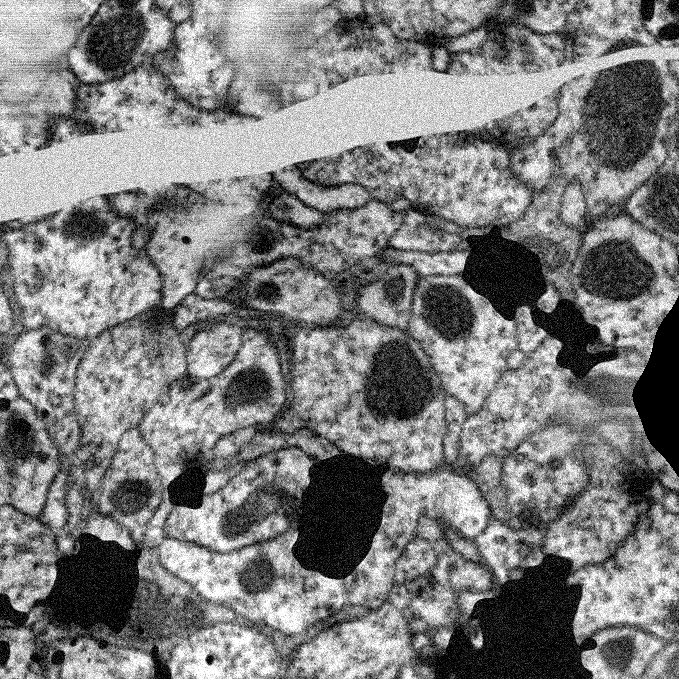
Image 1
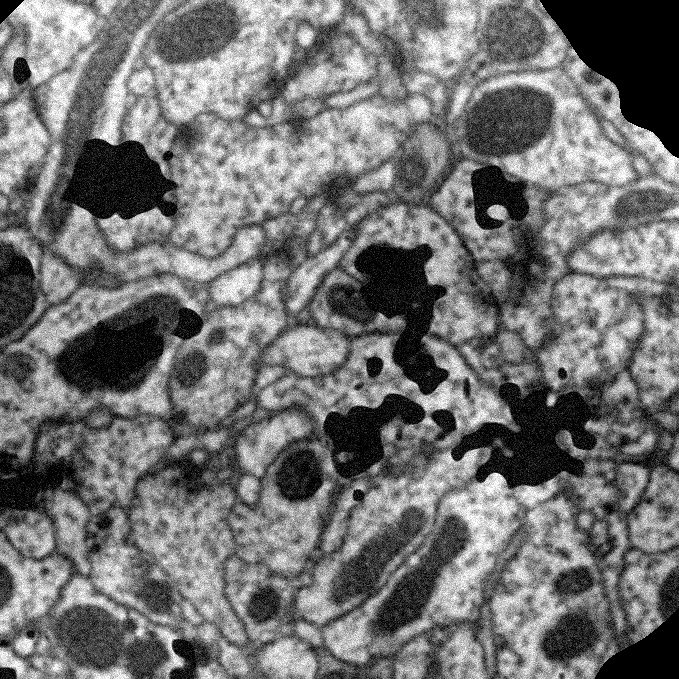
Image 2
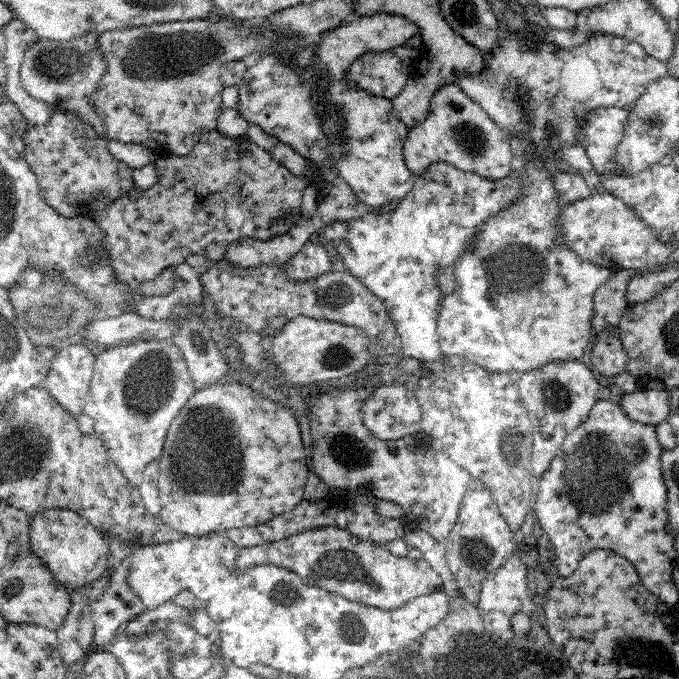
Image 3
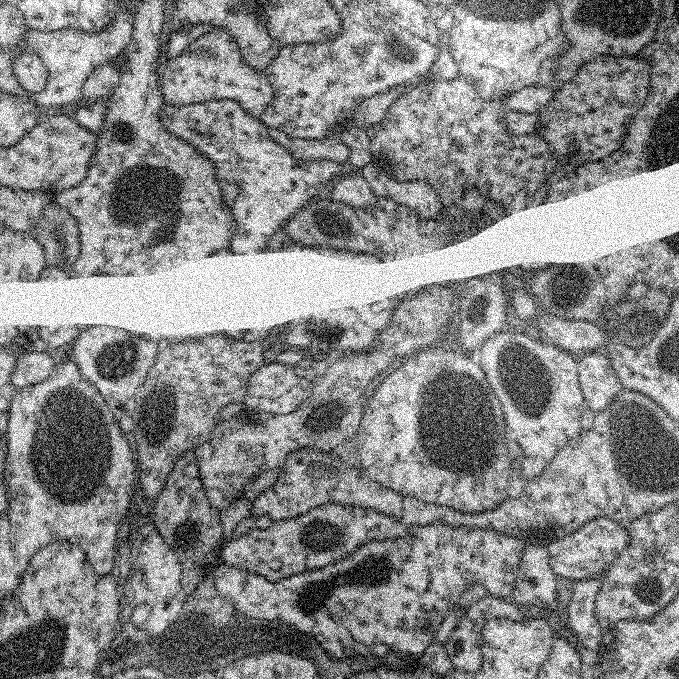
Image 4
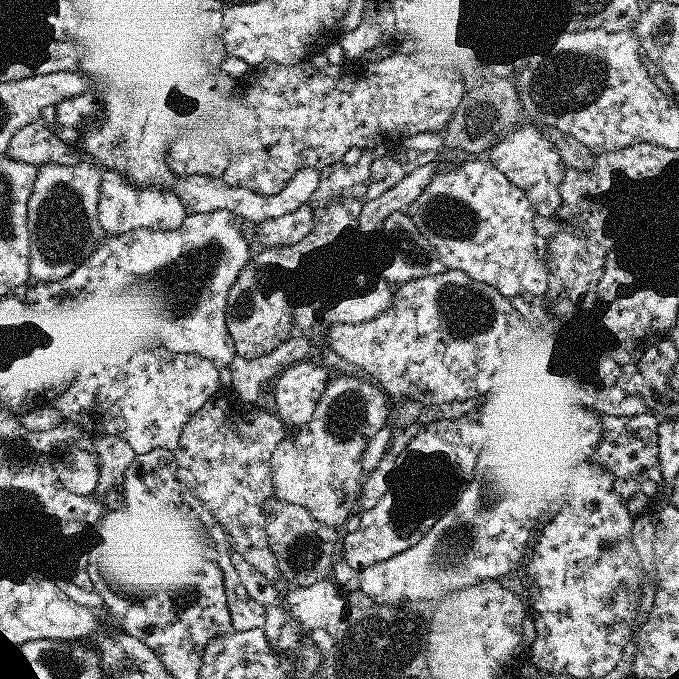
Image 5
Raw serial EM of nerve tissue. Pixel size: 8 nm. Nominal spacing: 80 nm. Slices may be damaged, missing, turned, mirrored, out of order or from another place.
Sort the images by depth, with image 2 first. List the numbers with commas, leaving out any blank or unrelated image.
2, 5, 1, 3, 4

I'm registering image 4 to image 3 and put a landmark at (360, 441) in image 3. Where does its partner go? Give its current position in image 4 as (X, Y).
(306, 412)

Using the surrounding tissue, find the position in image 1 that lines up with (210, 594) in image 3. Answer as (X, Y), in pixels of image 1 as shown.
(399, 530)

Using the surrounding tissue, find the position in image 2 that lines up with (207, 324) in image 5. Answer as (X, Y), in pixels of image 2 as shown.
(157, 383)

